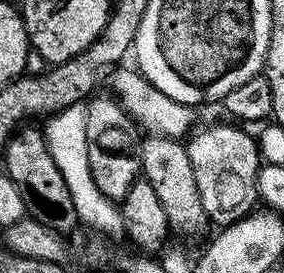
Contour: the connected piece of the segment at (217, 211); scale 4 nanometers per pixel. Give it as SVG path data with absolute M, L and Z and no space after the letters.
M229 125L199 129L191 133L185 143L188 160L192 160L192 173L196 176L196 189L200 191L200 204L204 204L207 219L218 228L239 221L253 211L259 201L260 155L255 135L245 134L241 125Z

